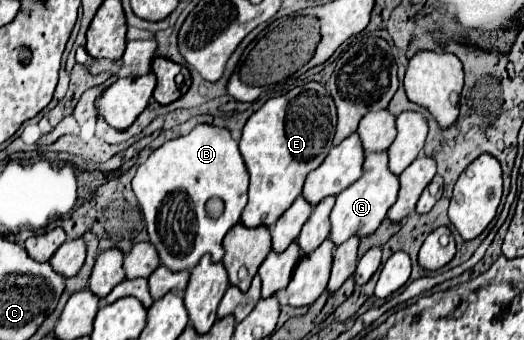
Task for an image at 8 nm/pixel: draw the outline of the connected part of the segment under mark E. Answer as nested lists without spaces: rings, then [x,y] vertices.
[[[316,81],[298,85],[282,97],[268,99],[256,113],[250,115],[240,137],[240,153],[250,175],[248,205],[240,217],[244,227],[270,227],[278,221],[278,217],[300,195],[306,175],[326,159],[332,147],[334,127],[334,101],[328,97],[326,87]]]

